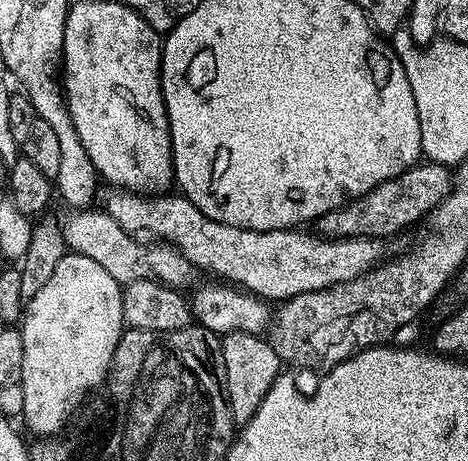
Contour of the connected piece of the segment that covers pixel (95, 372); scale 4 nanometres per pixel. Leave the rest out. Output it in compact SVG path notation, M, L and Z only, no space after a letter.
M68 252L60 259L58 266L54 266L50 282L46 282L46 286L42 286L42 290L27 301L19 325L22 338L22 420L28 423L30 431L36 432L32 434L37 437L51 438L63 433L70 417L81 407L80 399L91 388L99 389L103 385L114 350L126 328L121 291L122 285L110 278L110 274L106 274L94 258Z

